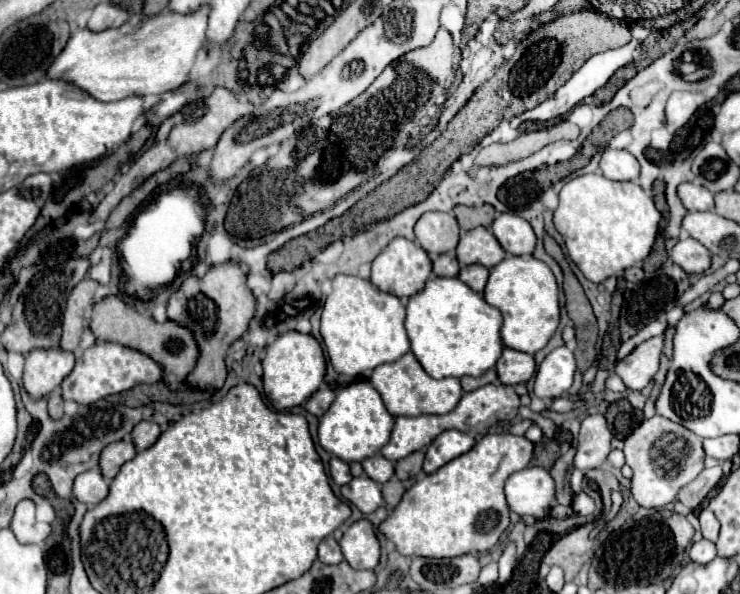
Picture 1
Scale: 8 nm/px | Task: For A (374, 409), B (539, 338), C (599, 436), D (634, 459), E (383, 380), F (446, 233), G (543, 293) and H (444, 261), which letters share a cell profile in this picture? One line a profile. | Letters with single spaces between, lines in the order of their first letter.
A
B G
C
D
E
F
H

